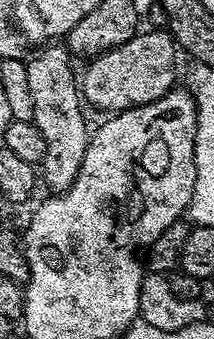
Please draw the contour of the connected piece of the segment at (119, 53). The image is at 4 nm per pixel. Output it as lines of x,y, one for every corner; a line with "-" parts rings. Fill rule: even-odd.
153,28
137,32
134,38
131,38
124,45
116,46
104,54
96,56
85,67
84,75
80,79
80,88
83,100
100,109
115,113
125,111
132,107
140,107
142,104
149,104
150,101
156,101
164,96
166,92
173,90
176,79
176,55
178,48
172,39
172,35
166,29

